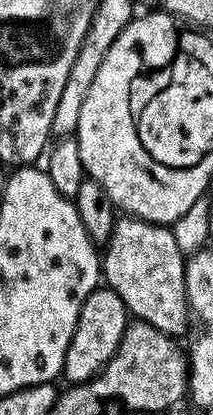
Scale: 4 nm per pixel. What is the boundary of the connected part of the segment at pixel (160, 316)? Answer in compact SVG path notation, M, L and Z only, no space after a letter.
M121 216L116 219L110 240L105 244L101 258L101 274L108 289L121 296L132 317L149 323L163 334L181 338L189 324L191 325L190 306L185 292L186 259L185 252L177 244L174 231L170 227L141 218Z

